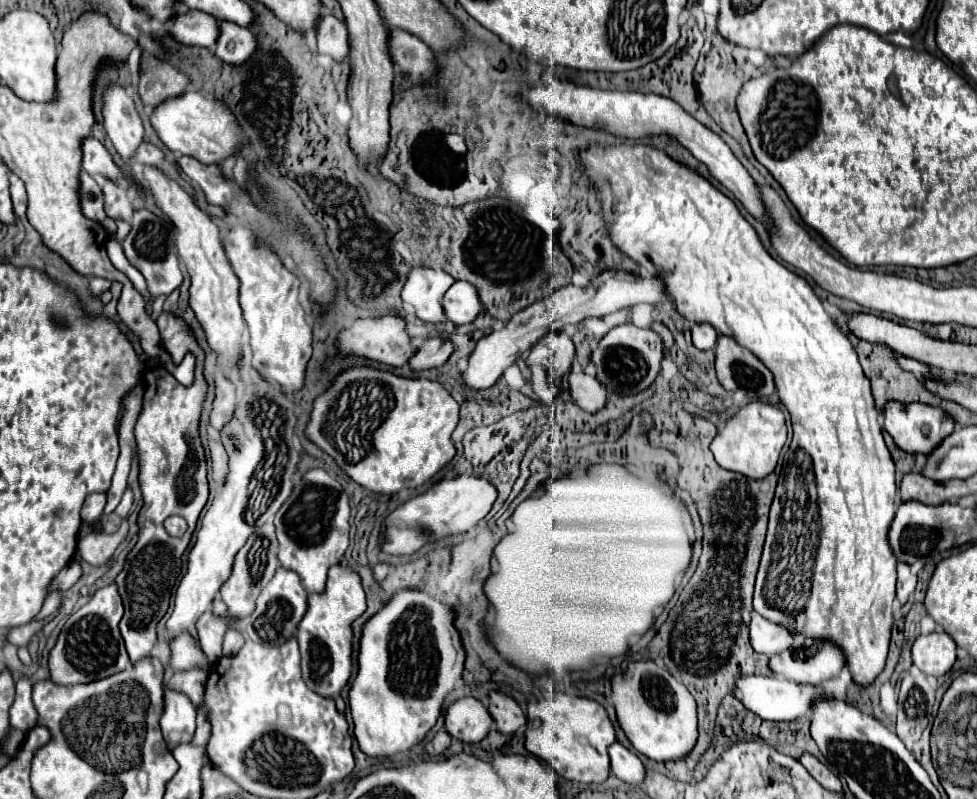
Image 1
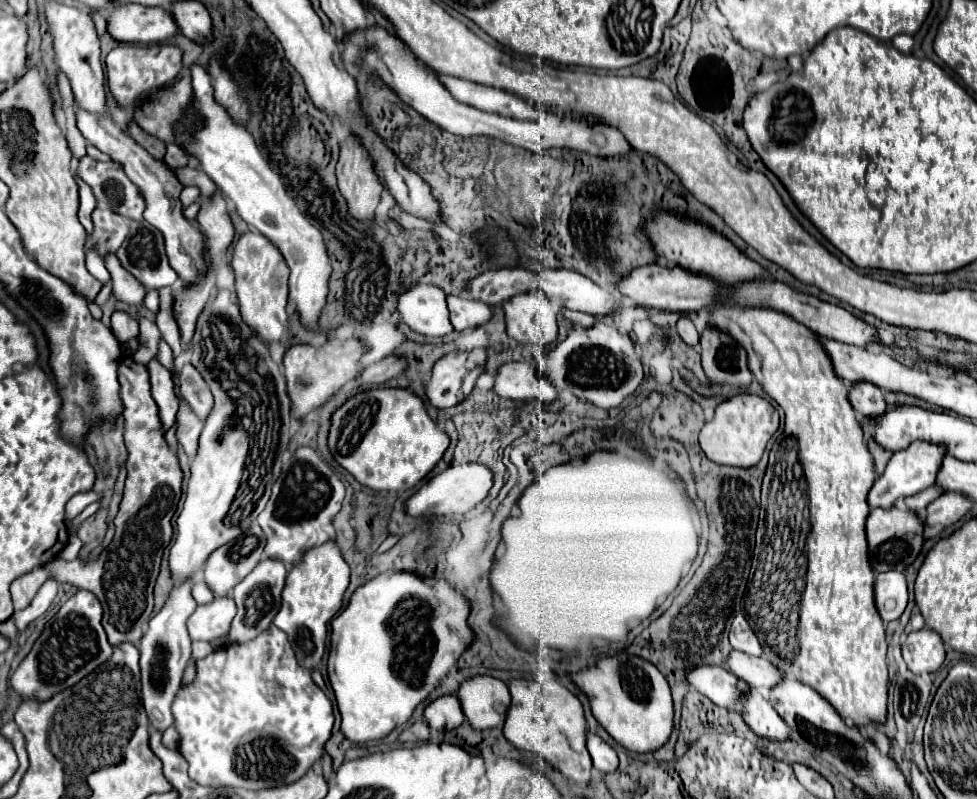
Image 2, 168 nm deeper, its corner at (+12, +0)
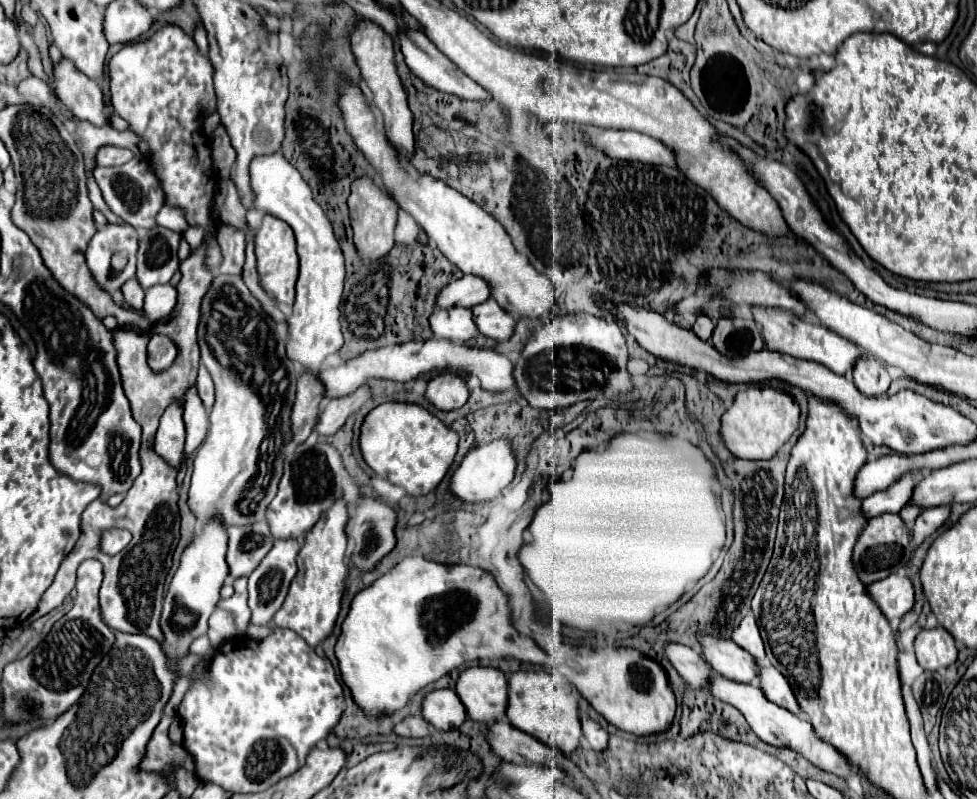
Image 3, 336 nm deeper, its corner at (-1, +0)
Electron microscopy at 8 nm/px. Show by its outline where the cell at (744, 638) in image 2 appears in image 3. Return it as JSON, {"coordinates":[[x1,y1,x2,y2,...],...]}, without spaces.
{"coordinates":[[747,615,741,625,737,627,737,631,733,631,733,639,739,647,743,647,745,651,749,651,755,659,763,659,765,657,765,647,763,647,763,639,759,635,759,627,755,623,753,615]]}

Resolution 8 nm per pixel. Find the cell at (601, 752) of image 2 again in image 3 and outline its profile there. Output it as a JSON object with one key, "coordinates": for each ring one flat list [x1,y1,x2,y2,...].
{"coordinates":[[581,715,581,723,583,723,585,741,589,743,589,747,595,751,605,751,605,747,609,747,609,733,587,715]]}

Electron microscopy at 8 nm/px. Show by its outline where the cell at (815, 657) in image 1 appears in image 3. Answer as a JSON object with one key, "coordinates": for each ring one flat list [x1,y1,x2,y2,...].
{"coordinates":[[701,637,703,657,709,665,727,679,757,685,759,683,759,665,753,655,749,655,735,641]]}

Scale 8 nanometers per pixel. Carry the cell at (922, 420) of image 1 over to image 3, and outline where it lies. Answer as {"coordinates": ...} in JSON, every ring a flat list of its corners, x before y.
{"coordinates":[[871,357,861,359,861,363,857,363,857,367,853,369,853,381,855,387,867,397,881,397,891,385,891,377,885,365]]}

